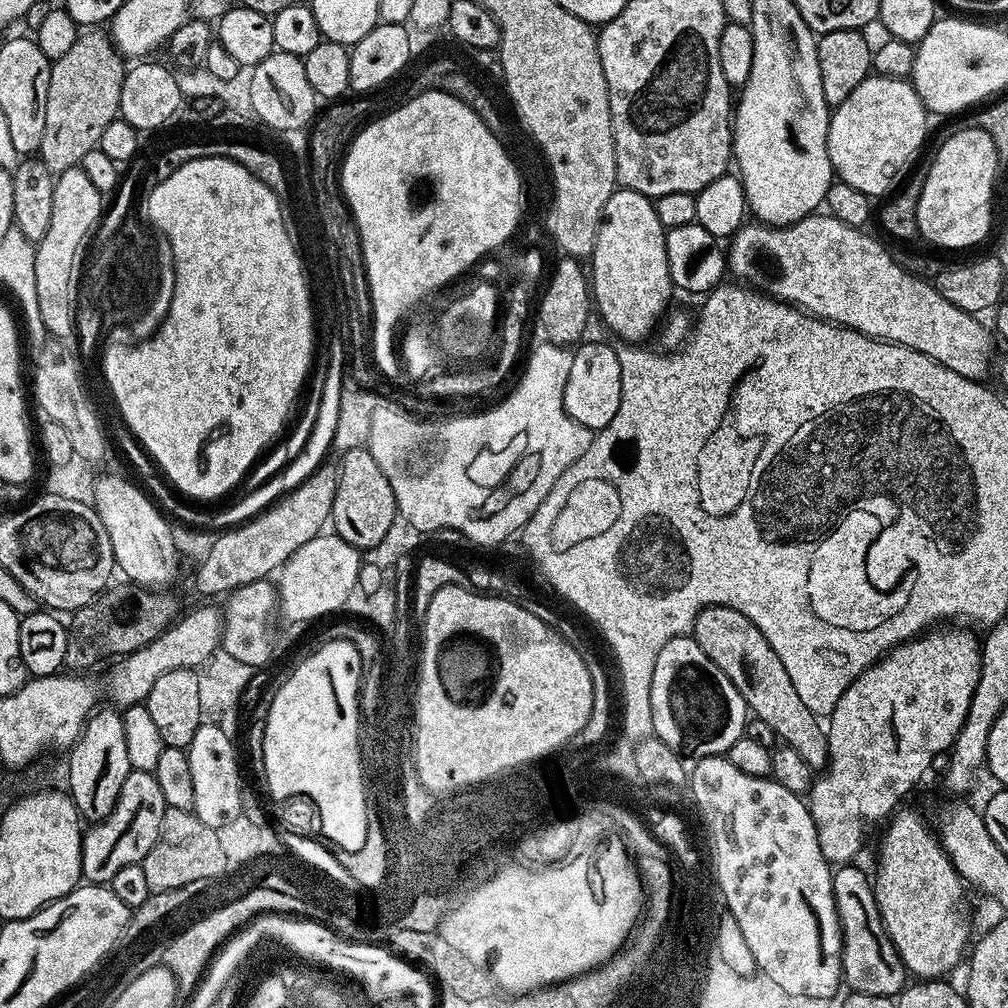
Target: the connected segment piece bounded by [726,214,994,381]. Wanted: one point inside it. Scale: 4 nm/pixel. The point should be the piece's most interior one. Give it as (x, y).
(829, 270)

